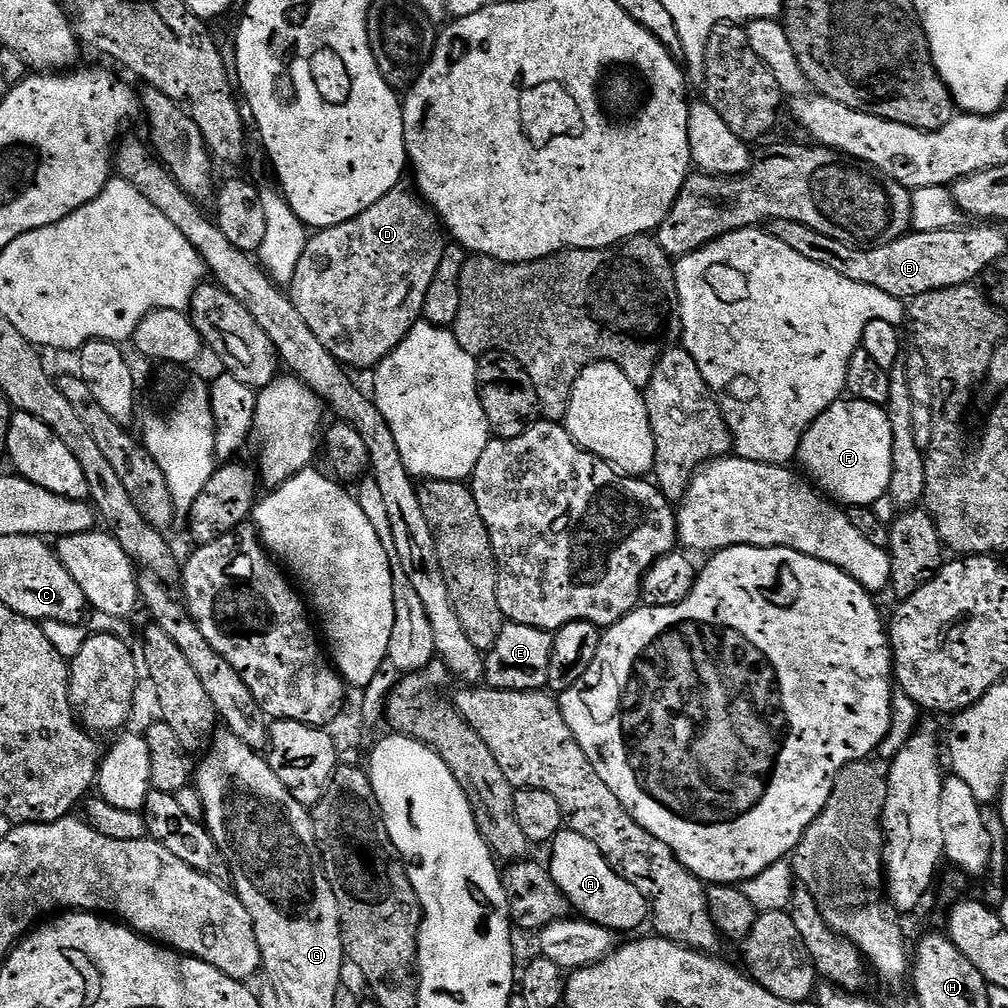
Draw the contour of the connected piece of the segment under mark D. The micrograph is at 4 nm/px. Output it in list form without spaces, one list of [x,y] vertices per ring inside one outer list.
[[[397,186],[390,194],[378,198],[358,218],[309,235],[290,285],[294,306],[298,306],[310,330],[318,334],[322,346],[334,358],[352,370],[375,369],[408,337],[415,324],[421,323],[426,294],[444,257],[446,229],[440,217],[428,207],[419,191],[404,187]]]

